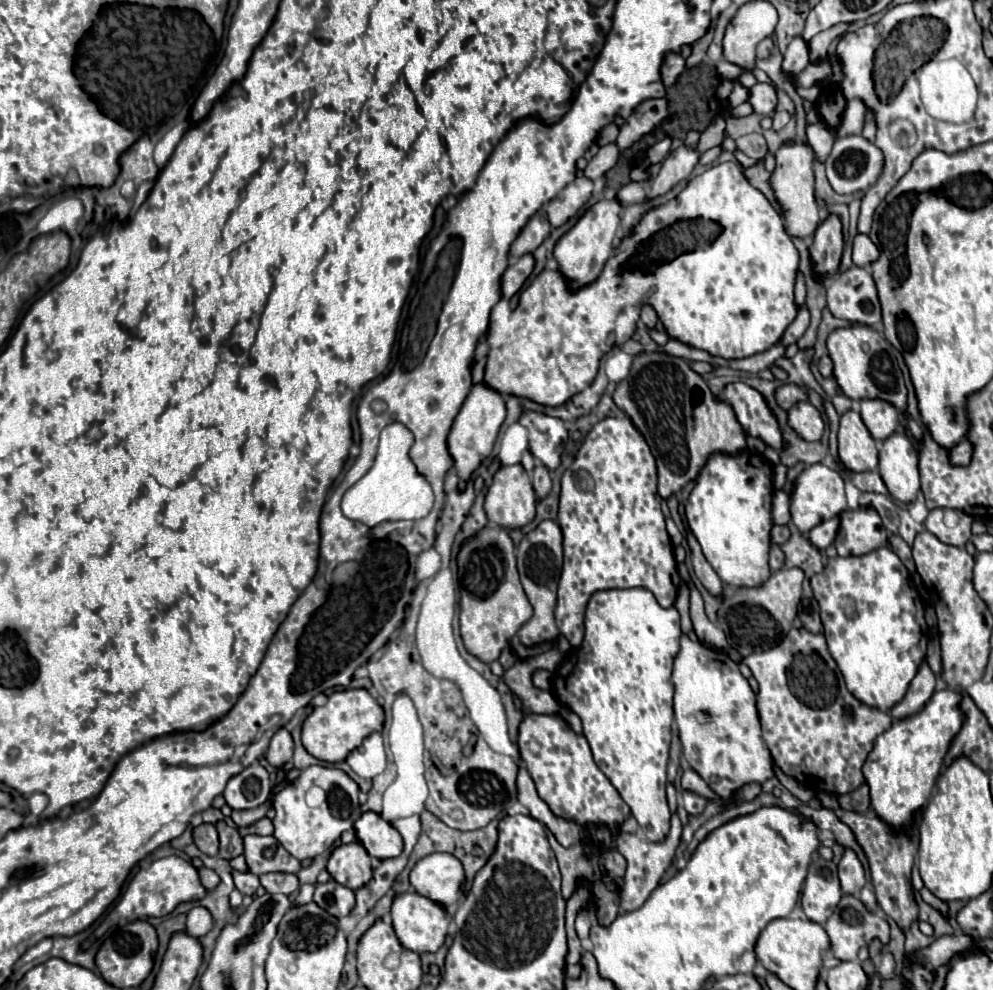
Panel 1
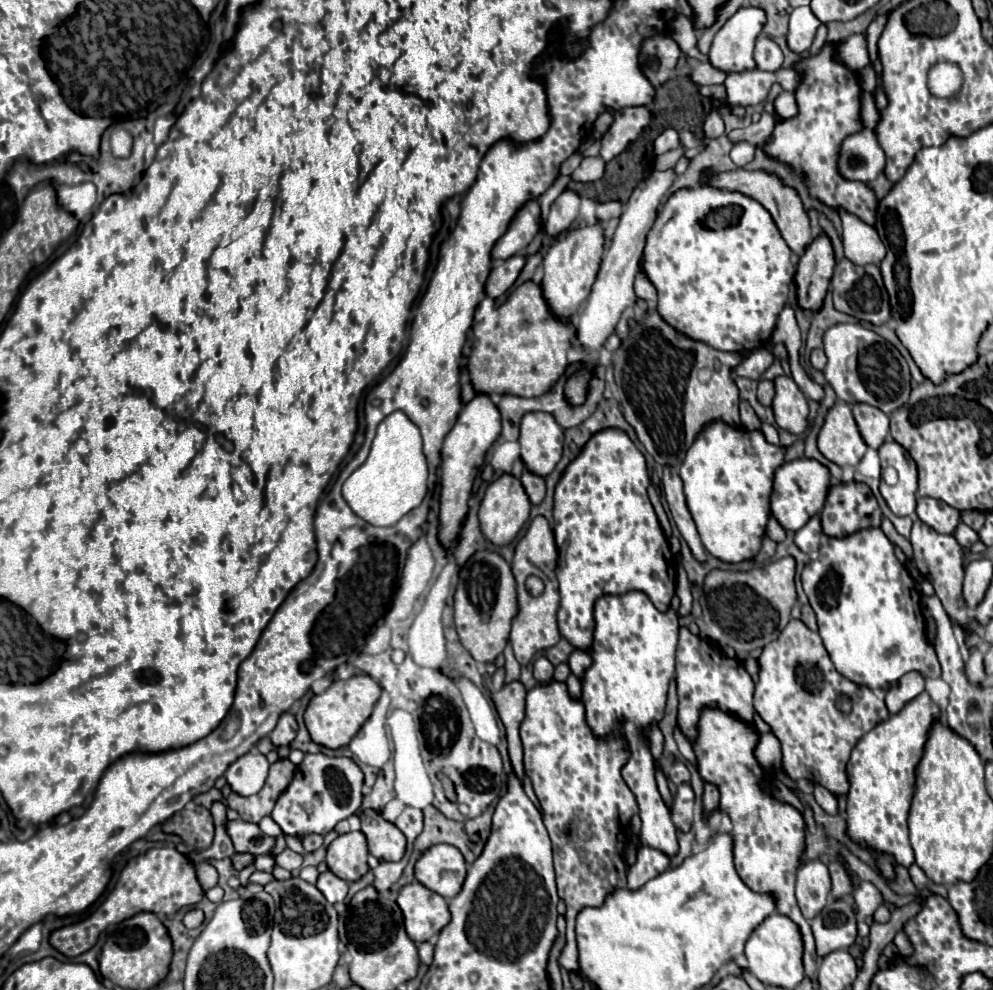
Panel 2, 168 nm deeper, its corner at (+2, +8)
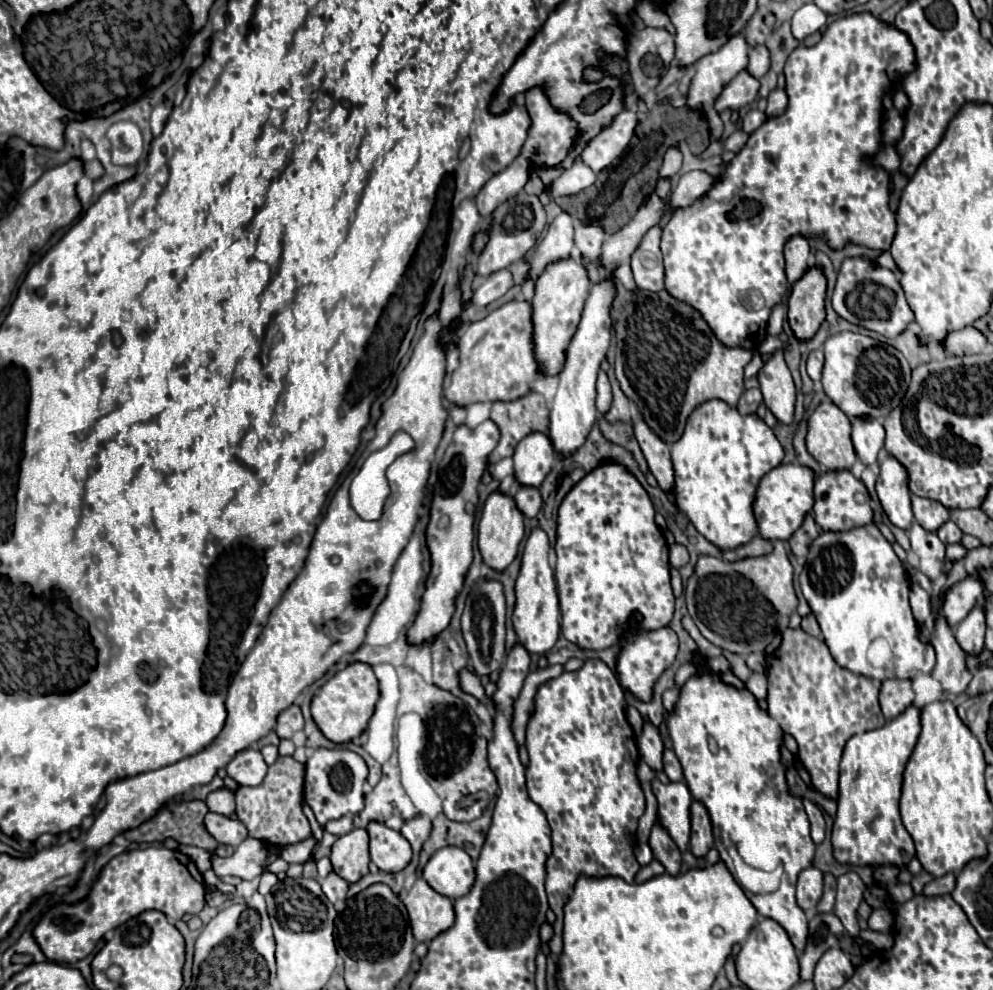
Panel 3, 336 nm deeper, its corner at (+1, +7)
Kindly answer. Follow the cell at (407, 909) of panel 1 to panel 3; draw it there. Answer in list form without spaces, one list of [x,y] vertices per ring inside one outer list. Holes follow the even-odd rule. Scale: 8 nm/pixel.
[[[417,879],[415,885],[403,895],[403,905],[409,913],[413,937],[421,943],[433,941],[433,937],[449,929],[455,921],[453,903],[429,887],[425,879]]]

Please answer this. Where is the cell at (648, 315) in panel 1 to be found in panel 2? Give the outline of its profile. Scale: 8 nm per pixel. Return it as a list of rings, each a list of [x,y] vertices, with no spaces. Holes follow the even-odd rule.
[[[638,272],[638,276],[636,276],[634,292],[636,292],[636,296],[640,300],[648,300],[648,302],[654,302],[656,300],[656,288],[648,282],[648,278],[642,272]]]

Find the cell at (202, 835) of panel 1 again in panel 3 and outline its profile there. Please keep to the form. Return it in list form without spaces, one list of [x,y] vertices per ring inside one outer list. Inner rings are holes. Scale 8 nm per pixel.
[[[167,801],[149,821],[141,823],[137,829],[125,831],[123,835],[133,843],[153,843],[153,841],[163,841],[167,837],[173,837],[181,845],[193,845],[205,851],[215,851],[219,843],[205,831],[205,825],[203,825],[203,817],[207,811],[209,809],[205,801]]]

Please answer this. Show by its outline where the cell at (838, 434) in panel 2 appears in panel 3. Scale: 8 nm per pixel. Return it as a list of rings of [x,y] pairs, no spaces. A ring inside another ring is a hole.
[[[827,397],[807,419],[805,445],[811,457],[825,469],[851,469],[857,461],[851,443],[851,423]]]

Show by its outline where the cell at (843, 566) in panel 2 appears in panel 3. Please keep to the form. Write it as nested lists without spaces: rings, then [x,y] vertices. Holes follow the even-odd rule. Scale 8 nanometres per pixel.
[[[869,523],[863,527],[855,527],[849,531],[823,531],[819,533],[819,537],[813,541],[813,545],[809,547],[807,553],[807,563],[803,573],[799,575],[799,583],[801,583],[801,591],[803,597],[807,599],[813,615],[817,617],[819,625],[821,625],[821,633],[823,639],[833,655],[833,659],[859,675],[871,677],[871,679],[913,679],[917,673],[931,673],[935,667],[935,651],[931,645],[925,645],[919,641],[917,637],[917,623],[911,615],[911,607],[909,607],[909,575],[903,567],[903,563],[899,561],[899,557],[895,555],[891,543],[881,535],[881,531]],[[883,637],[891,651],[893,657],[881,667],[873,667],[867,661],[867,649],[871,645],[873,639]]]

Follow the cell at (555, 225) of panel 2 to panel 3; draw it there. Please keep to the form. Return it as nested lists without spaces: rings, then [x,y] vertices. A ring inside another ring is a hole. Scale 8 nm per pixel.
[[[561,213],[551,225],[545,235],[545,239],[537,245],[535,253],[529,257],[529,273],[527,277],[531,281],[537,281],[537,277],[545,271],[547,265],[557,263],[561,259],[567,259],[573,249],[573,219],[567,213]]]

